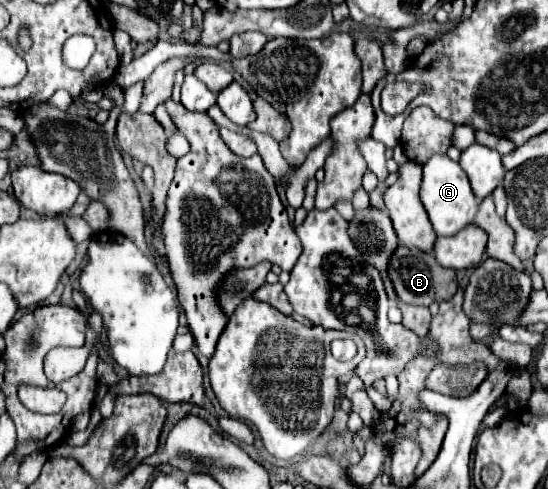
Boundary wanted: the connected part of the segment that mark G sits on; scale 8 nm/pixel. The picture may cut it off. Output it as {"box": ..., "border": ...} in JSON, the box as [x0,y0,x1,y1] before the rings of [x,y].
{"box":[420,155,480,235],"border":[[[434,155],[426,161],[426,165],[422,165],[422,171],[424,173],[422,173],[420,199],[432,221],[434,231],[438,235],[456,235],[462,227],[474,223],[480,201],[476,199],[464,169],[456,161],[452,161],[448,155]]]}

